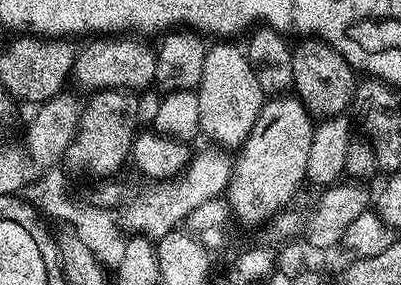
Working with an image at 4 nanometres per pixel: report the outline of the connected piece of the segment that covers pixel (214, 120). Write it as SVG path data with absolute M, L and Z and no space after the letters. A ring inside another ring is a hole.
M214 42L207 47L204 70L196 91L200 98L201 135L227 150L245 144L268 99L267 93L260 90L260 82L256 82L256 74L245 51L239 45L237 48L234 42Z

